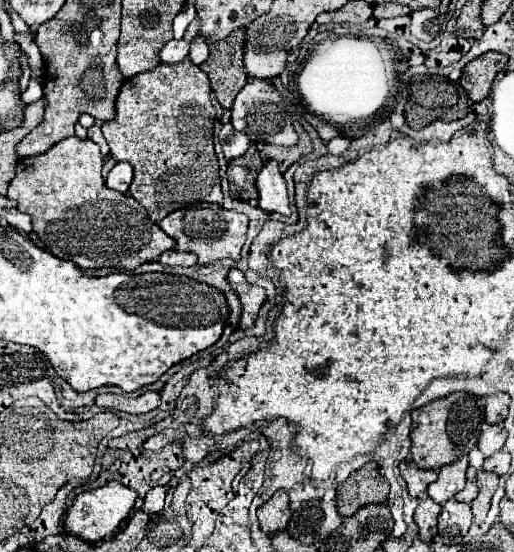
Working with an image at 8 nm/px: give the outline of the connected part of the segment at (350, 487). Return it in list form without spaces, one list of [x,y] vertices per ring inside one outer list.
[[[374,462],[364,464],[360,470],[352,472],[344,484],[336,490],[338,514],[352,516],[358,508],[366,504],[384,504],[388,498],[388,482],[380,476]]]

